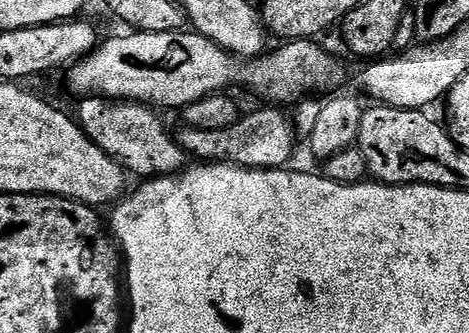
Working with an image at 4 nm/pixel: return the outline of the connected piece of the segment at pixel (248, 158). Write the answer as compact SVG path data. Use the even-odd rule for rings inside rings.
M263 105L260 111L240 114L239 120L225 129L197 129L184 126L177 142L192 160L204 163L231 163L254 171L277 171L288 166L295 151L295 124L288 112L275 105Z

